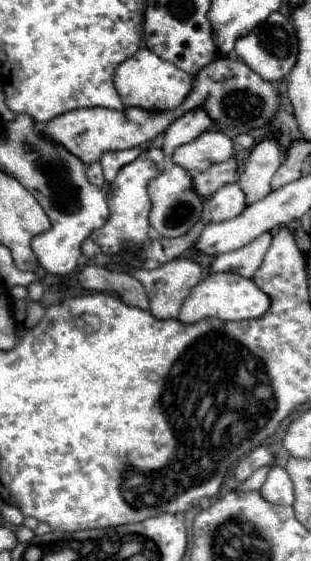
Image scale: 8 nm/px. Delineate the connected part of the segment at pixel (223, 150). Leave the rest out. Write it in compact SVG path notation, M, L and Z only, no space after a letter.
M205 131L195 141L175 149L173 163L181 165L187 173L205 171L213 163L227 161L233 155L233 141L219 131Z

